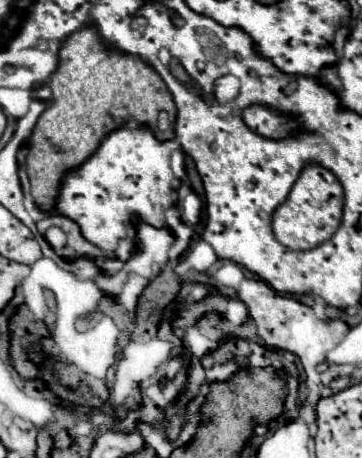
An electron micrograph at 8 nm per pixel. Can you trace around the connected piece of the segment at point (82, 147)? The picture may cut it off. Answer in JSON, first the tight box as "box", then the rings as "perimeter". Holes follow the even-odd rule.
{"box":[27,27,177,213],"perimeter":[[[91,27],[73,33],[63,43],[59,51],[59,69],[51,75],[49,87],[53,97],[33,129],[27,155],[31,195],[43,213],[53,211],[63,177],[85,163],[111,131],[135,121],[137,125],[149,127],[159,141],[175,137],[173,125],[177,109],[161,77],[137,57],[111,51]],[[161,111],[169,113],[171,129],[159,133],[157,117]]]}

